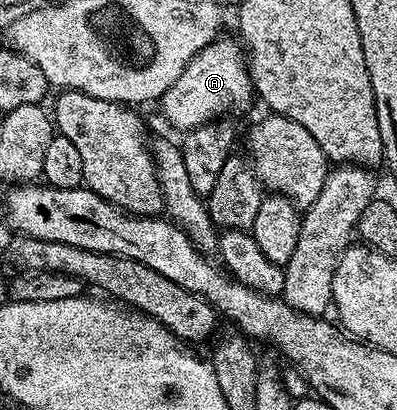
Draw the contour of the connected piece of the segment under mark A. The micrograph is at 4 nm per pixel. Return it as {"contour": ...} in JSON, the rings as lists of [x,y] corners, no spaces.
{"contour":[[[220,38],[218,40],[214,40],[213,43],[211,43],[209,46],[205,46],[202,52],[198,52],[197,55],[192,58],[189,66],[187,66],[181,74],[181,78],[177,78],[177,82],[173,82],[173,86],[169,86],[169,90],[165,93],[165,95],[163,95],[161,107],[163,107],[164,118],[167,119],[173,127],[183,128],[182,130],[190,130],[207,123],[208,120],[222,117],[224,114],[231,114],[227,112],[239,112],[242,110],[242,108],[247,108],[250,106],[251,100],[253,101],[253,85],[251,82],[251,73],[247,67],[244,49],[240,47],[240,45],[236,43],[234,39],[232,40],[233,41],[226,40],[226,38]]]}

